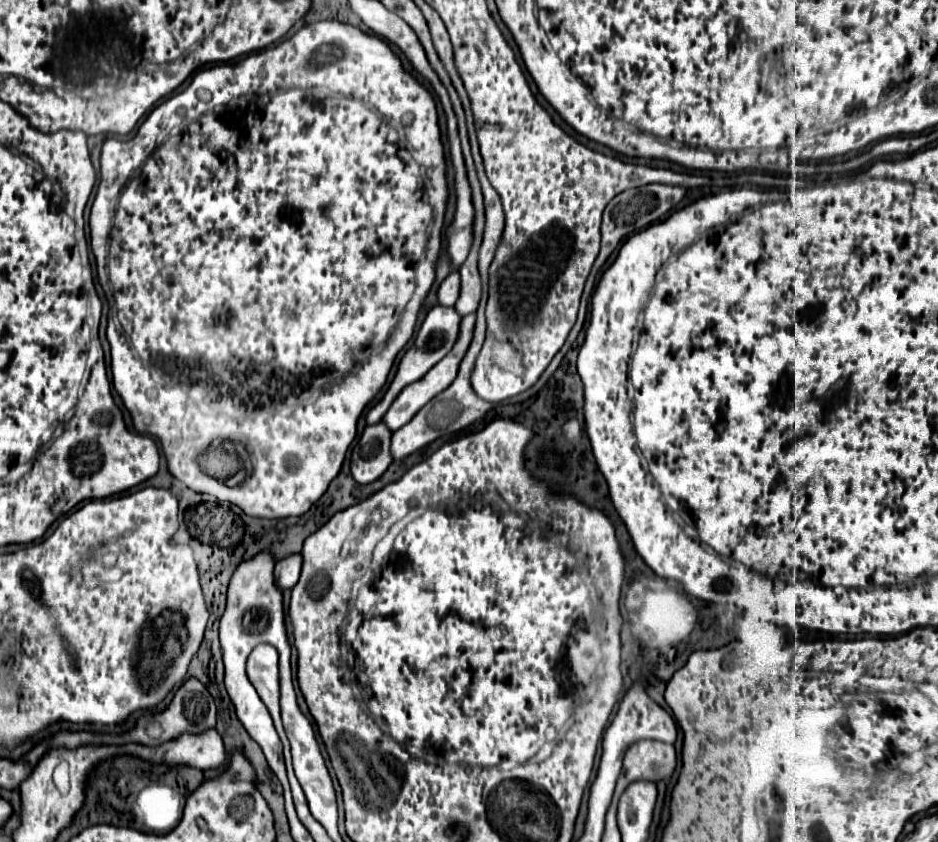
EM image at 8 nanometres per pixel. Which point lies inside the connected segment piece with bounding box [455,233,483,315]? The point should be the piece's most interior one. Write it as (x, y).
(470, 295)

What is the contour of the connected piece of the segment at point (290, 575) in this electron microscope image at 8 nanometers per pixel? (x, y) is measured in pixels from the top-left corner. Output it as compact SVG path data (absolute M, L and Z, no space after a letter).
M299 553L283 557L275 563L275 579L281 589L291 589L299 581L301 565L303 565L303 557Z

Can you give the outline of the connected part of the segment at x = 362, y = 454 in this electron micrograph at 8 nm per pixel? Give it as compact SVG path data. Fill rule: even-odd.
M379 421L367 425L361 439L351 451L351 473L357 483L373 483L391 465L391 429Z

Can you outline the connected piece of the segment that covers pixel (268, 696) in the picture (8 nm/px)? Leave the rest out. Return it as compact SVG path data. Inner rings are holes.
M257 645L247 659L247 677L269 709L275 727L281 727L277 659L277 649L273 645Z

